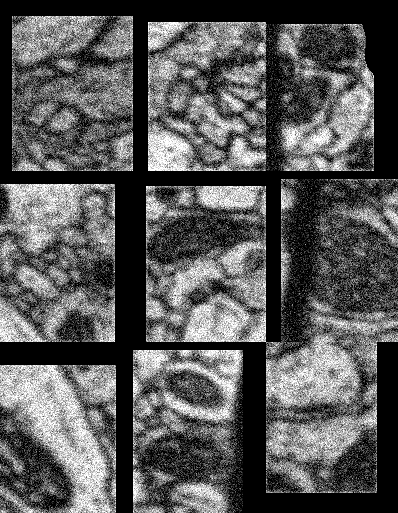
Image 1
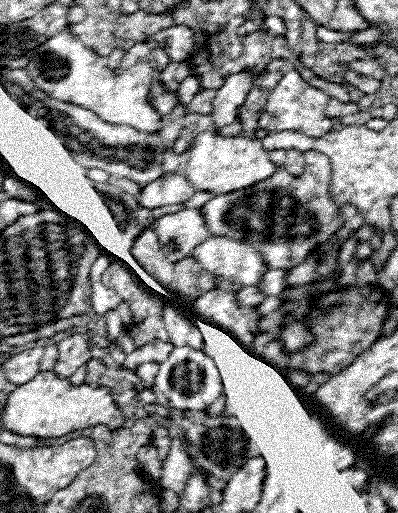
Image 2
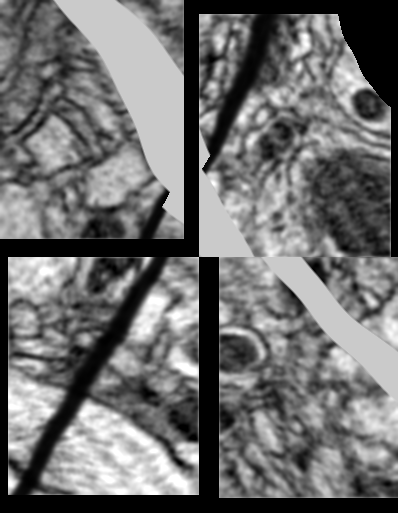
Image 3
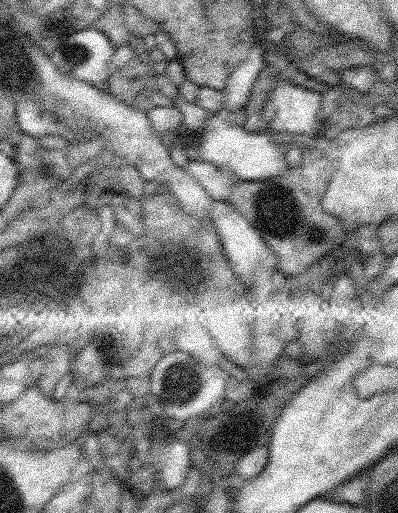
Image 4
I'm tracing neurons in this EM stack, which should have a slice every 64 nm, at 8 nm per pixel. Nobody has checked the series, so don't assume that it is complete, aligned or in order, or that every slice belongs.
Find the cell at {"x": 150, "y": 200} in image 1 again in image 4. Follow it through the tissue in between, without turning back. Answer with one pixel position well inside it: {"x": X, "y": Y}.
{"x": 293, "y": 156}

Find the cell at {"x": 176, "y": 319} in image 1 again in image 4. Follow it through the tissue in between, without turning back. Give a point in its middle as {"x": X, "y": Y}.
{"x": 261, "y": 287}

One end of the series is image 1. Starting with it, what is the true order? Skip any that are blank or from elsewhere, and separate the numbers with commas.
1, 2, 3, 4

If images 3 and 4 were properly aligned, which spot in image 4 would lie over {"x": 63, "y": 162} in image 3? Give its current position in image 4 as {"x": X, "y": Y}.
{"x": 290, "y": 127}

